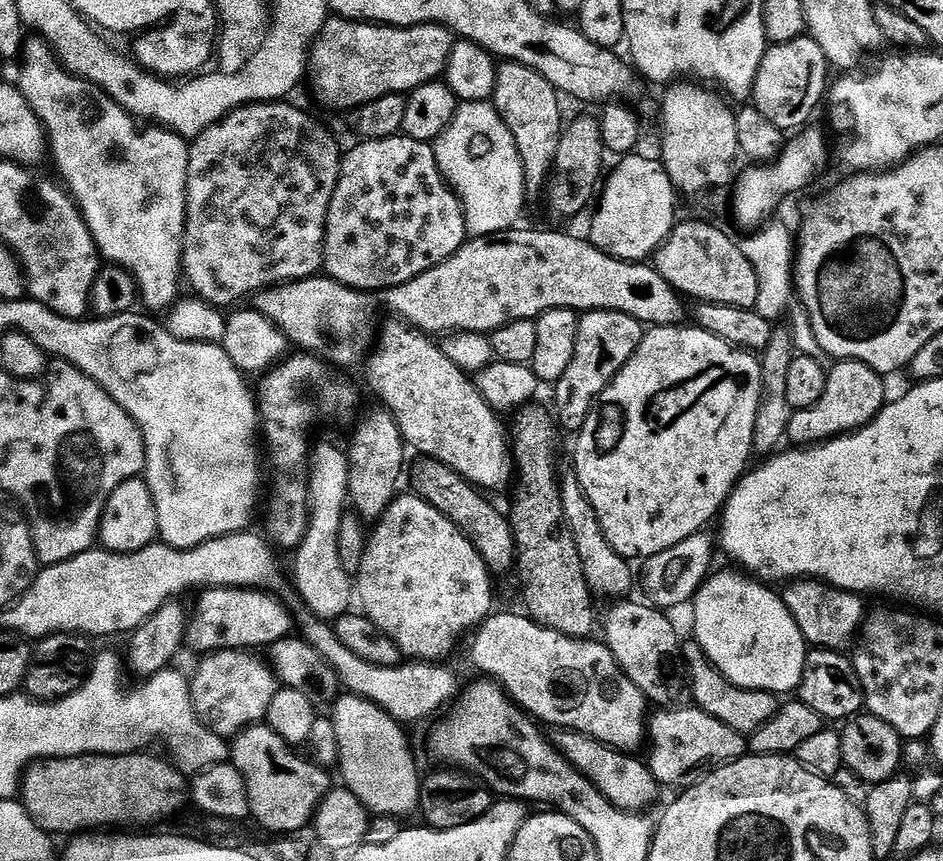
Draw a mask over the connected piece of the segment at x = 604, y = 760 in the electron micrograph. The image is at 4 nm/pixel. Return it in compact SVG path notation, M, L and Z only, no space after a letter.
M567 730L559 733L561 736L554 740L559 755L568 763L573 764L594 785L600 793L624 812L643 813L656 800L658 781L652 777L652 770L643 759L635 760L635 755L625 754L623 751L610 748L599 740L591 740L580 732Z

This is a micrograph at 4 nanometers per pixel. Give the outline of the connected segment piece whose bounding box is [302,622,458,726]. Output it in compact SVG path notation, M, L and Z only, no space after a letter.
M312 623L316 624L310 625L305 632L302 632L303 639L307 640L308 645L331 666L341 685L351 695L374 702L383 712L389 712L395 720L400 721L401 725L409 726L408 724L416 724L419 720L431 721L457 699L456 676L450 669L443 668L445 666L443 663L401 662L394 666L374 666L370 662L362 662L358 654L346 650L346 646L338 642L338 634L331 623Z

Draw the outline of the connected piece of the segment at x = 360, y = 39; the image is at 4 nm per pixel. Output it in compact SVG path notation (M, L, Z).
M329 18L312 42L306 72L316 79L316 92L326 103L351 110L391 92L407 94L418 86L439 81L445 75L453 45L453 33L442 24L397 28Z

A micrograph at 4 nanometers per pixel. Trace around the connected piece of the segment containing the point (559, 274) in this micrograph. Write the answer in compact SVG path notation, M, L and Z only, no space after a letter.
M513 226L494 236L465 239L462 247L438 266L426 270L410 282L387 289L383 293L385 306L403 323L419 328L425 334L491 334L495 328L509 324L512 320L535 320L543 312L555 308L571 308L580 314L621 312L645 326L658 328L670 328L685 323L685 301L679 292L668 285L666 278L656 272L651 263L607 256L601 248L593 246L588 238L579 240L578 237L567 236L564 232L531 232L528 228L520 227Z

